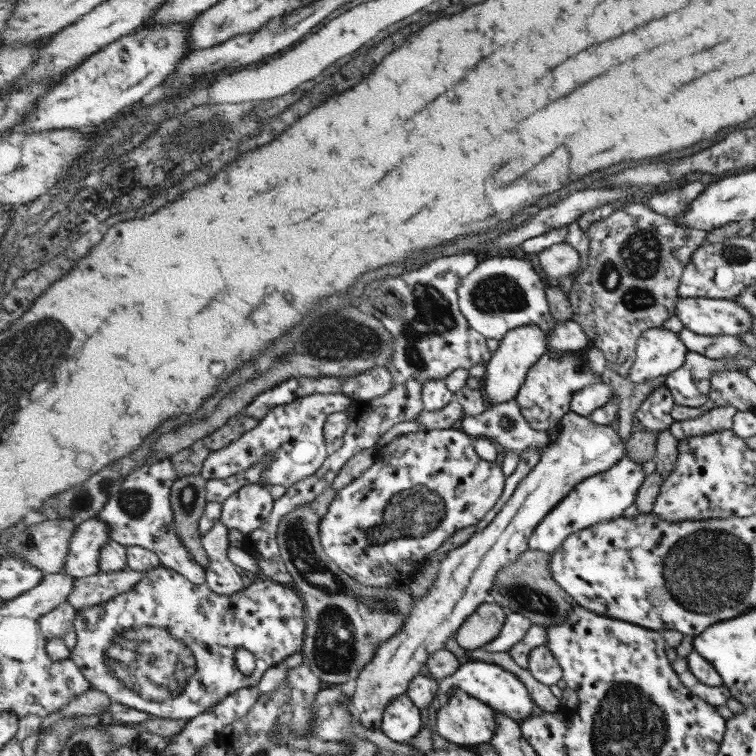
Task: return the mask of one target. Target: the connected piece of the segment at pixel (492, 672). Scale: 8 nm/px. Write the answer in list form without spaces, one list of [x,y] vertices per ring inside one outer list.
[[[472,661],[462,664],[453,676],[440,679],[439,682],[442,692],[448,688],[459,687],[518,722],[530,718],[538,711],[536,703],[521,677],[517,673],[504,669],[502,665],[493,664],[489,661]]]

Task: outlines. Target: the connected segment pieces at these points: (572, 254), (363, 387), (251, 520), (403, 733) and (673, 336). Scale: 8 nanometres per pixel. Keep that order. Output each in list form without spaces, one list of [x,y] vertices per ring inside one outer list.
[[[565,242],[557,243],[538,253],[538,261],[547,278],[555,280],[559,276],[569,276],[581,266],[581,253],[577,247]]]
[[[386,367],[372,368],[359,376],[341,378],[342,392],[357,400],[387,396],[394,389],[394,379]]]
[[[245,484],[222,504],[220,521],[229,527],[229,530],[239,529],[248,536],[263,527],[274,511],[275,502],[265,484]]]
[[[408,693],[394,698],[385,711],[381,730],[389,738],[407,743],[419,734],[421,728],[421,709],[415,705]]]
[[[647,328],[638,340],[635,360],[627,372],[631,384],[643,384],[678,371],[687,350],[677,332],[665,328]]]

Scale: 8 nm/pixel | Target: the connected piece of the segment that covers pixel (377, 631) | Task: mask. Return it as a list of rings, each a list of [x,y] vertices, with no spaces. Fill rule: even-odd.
[[[303,504],[294,508],[280,521],[278,542],[282,558],[294,578],[294,587],[303,595],[307,604],[307,636],[303,644],[302,654],[309,667],[321,677],[324,685],[351,686],[361,671],[371,663],[378,648],[391,639],[393,635],[403,631],[403,623],[413,609],[415,598],[403,592],[399,585],[375,588],[367,586],[349,576],[339,565],[327,555],[321,544],[322,517],[311,504]]]

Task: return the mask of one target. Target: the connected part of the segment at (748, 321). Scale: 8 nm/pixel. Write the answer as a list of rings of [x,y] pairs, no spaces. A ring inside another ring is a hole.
[[[679,297],[675,316],[682,328],[705,336],[739,335],[753,328],[753,316],[729,299]]]

